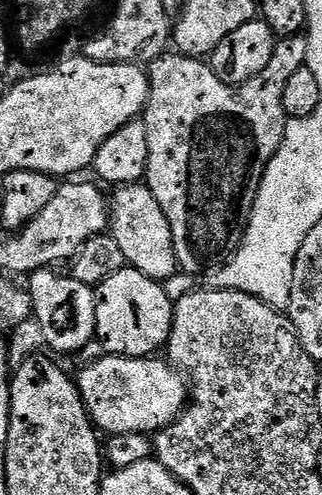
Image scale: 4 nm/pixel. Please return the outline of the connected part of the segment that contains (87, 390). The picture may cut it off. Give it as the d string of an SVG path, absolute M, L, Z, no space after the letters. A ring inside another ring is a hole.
M102 356L99 362L76 374L78 390L95 427L107 435L140 432L153 435L167 427L188 405L188 382L169 361L161 357L119 358Z

